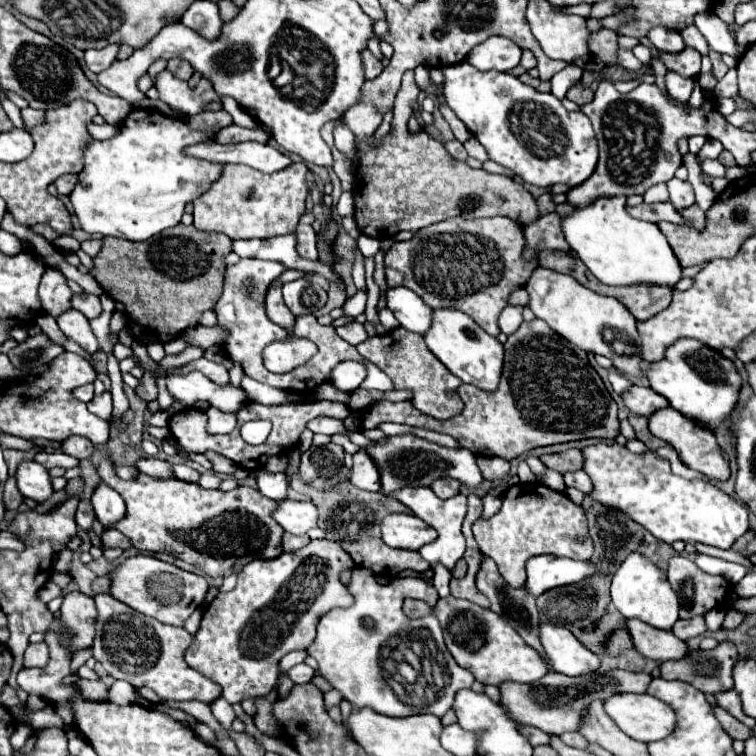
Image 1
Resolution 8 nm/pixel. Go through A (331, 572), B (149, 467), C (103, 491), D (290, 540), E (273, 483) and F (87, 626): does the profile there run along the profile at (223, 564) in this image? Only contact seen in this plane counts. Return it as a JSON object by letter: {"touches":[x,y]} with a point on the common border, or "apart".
{"A":{"touches":[261,559]},"B":{"touches":[156,478]},"C":{"touches":[123,501]},"D":{"touches":[281,542]},"E":{"touches":[266,495]},"F":"apart"}

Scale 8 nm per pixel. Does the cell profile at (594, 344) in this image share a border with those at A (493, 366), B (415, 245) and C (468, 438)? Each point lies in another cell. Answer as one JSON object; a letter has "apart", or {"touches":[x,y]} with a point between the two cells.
{"A":"apart","B":{"touches":[530,275]},"C":{"touches":[561,335]}}

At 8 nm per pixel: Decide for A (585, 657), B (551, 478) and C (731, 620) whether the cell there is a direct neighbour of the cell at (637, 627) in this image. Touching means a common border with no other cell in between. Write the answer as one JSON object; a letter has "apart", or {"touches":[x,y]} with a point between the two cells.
{"A":"apart","B":"apart","C":"apart"}

